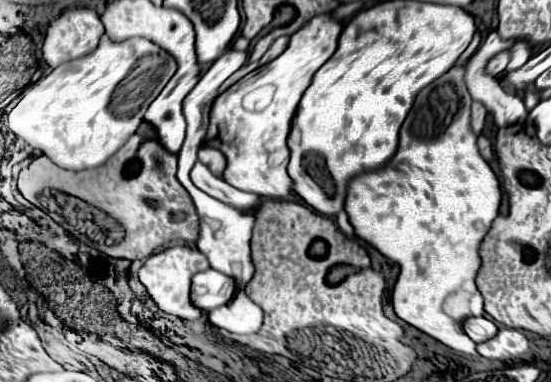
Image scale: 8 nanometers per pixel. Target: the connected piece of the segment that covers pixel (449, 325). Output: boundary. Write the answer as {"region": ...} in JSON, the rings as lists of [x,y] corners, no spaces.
{"region":[[[472,52],[462,54],[448,74],[436,78],[420,90],[414,100],[412,110],[408,112],[400,128],[400,148],[394,158],[380,170],[360,174],[348,182],[348,194],[344,210],[358,238],[374,246],[386,258],[398,262],[400,274],[392,290],[392,306],[398,318],[410,326],[426,332],[444,346],[462,352],[466,356],[478,356],[476,344],[466,336],[464,330],[456,330],[456,322],[442,312],[444,298],[454,290],[468,290],[474,298],[474,314],[482,316],[482,296],[476,288],[474,276],[480,268],[478,248],[482,238],[492,226],[492,220],[498,216],[502,188],[484,162],[476,146],[476,134],[470,128],[470,94],[464,86],[464,64]]]}

